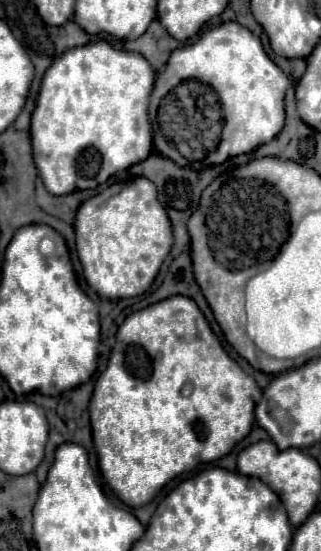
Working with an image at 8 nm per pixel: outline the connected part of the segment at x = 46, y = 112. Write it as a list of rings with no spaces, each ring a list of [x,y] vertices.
[[[106,41],[68,49],[54,59],[42,79],[36,109],[32,113],[34,161],[40,179],[52,195],[94,189],[114,173],[124,171],[150,155],[152,131],[148,121],[148,97],[154,87],[154,77],[154,69],[140,53],[114,49]]]

